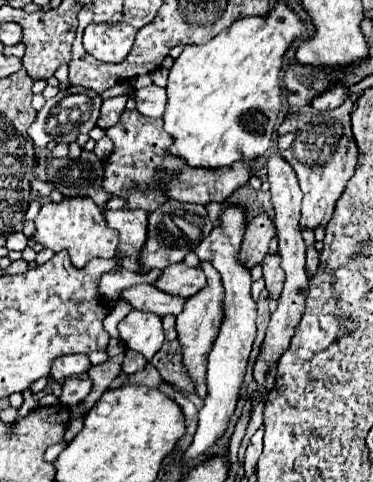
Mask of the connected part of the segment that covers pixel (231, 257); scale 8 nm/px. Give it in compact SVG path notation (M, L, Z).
M227 207L221 215L221 221L223 221L221 227L213 229L207 235L207 239L203 239L201 245L195 249L201 261L211 261L215 269L221 273L223 287L225 287L225 301L223 301L225 321L221 323L219 335L207 355L207 397L199 411L199 427L197 427L195 439L185 451L185 457L183 457L185 461L205 453L225 433L229 417L233 415L235 405L237 405L237 395L243 385L247 359L251 353L251 345L255 341L257 311L255 311L255 301L251 297L251 271L243 263L237 261L241 237L245 233L245 215L247 211L243 207Z

